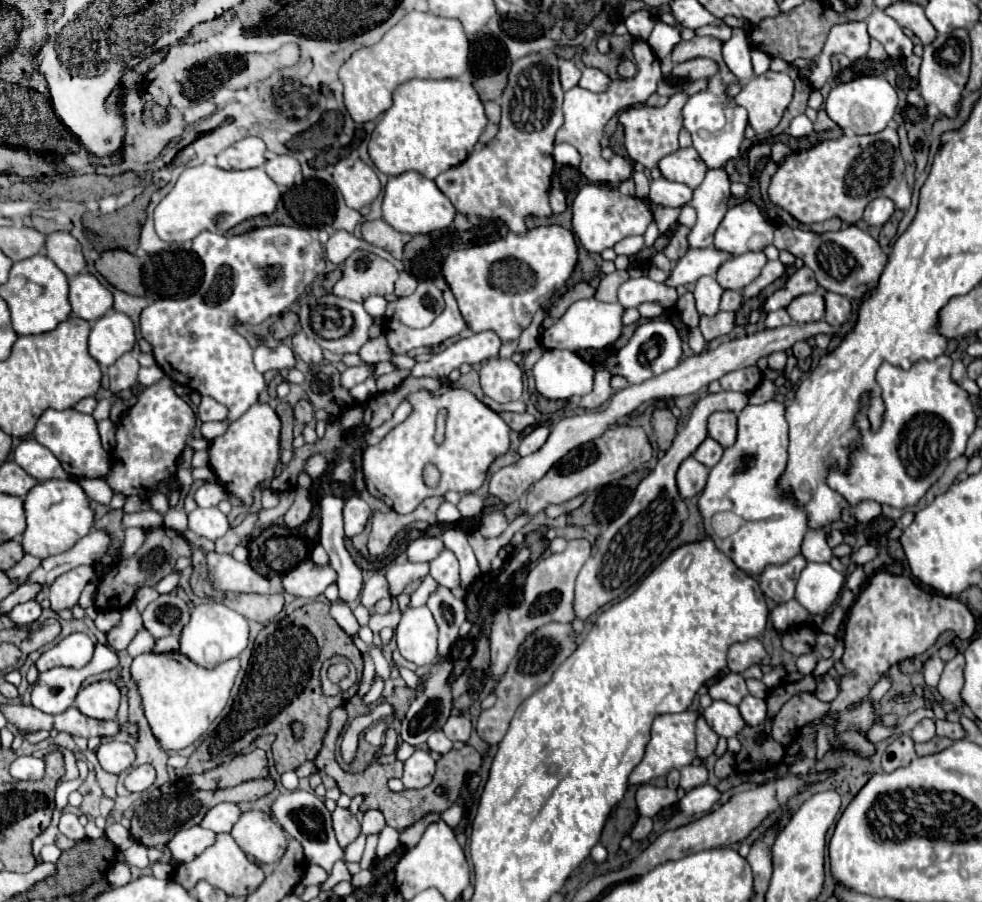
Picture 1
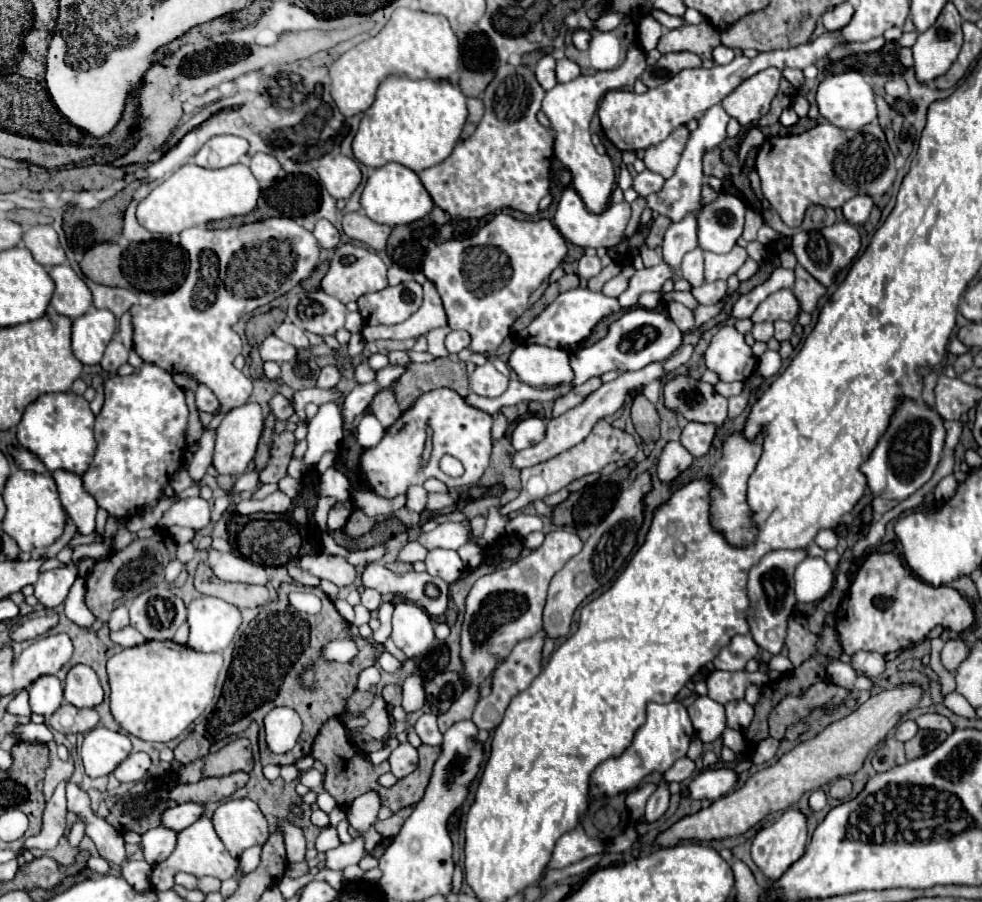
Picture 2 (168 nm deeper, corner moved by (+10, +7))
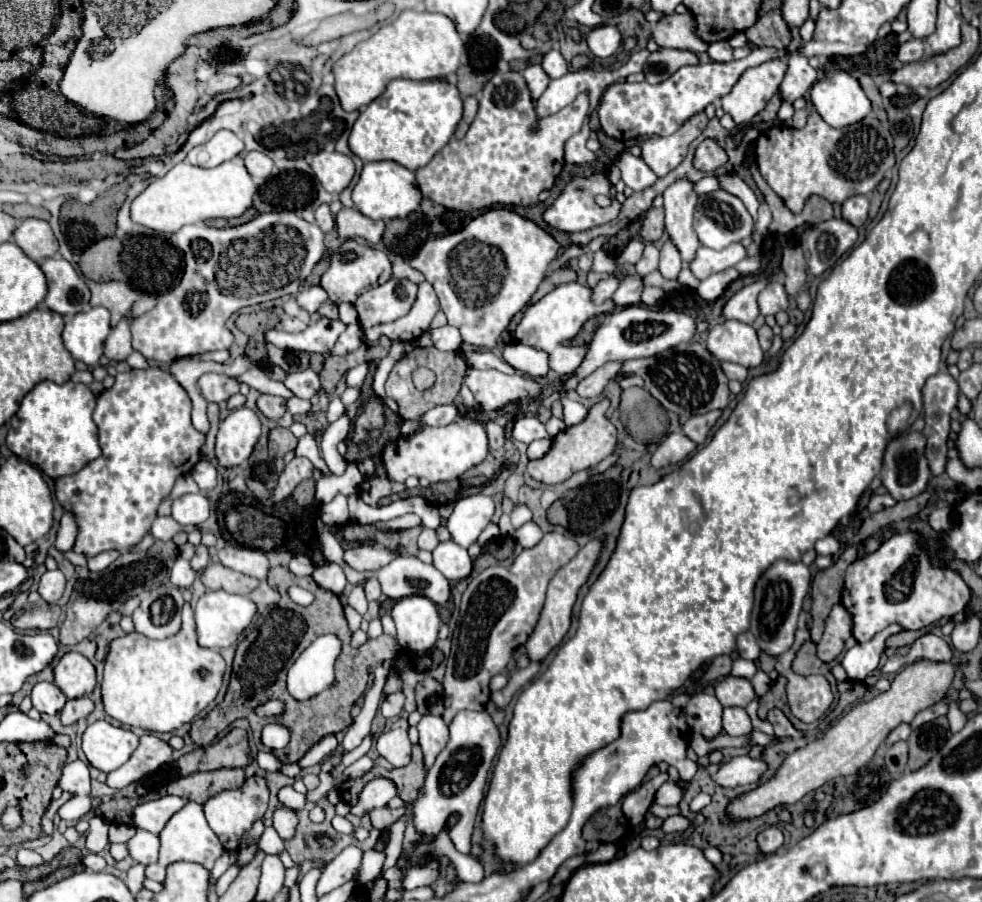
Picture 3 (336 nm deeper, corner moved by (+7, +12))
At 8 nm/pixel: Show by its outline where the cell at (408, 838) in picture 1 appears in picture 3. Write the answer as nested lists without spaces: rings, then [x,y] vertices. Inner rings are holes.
[[[384,806],[384,808],[374,808],[372,812],[368,812],[368,816],[370,816],[372,826],[374,826],[376,830],[386,830],[386,828],[390,828],[398,818],[402,818],[404,812],[406,812],[406,808],[392,810],[392,808]]]

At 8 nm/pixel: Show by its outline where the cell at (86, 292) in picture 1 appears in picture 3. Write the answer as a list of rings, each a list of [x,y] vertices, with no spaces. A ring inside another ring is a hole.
[[[60,256],[46,258],[40,270],[48,282],[48,294],[44,296],[48,310],[62,316],[74,316],[88,308],[90,290],[68,260]]]

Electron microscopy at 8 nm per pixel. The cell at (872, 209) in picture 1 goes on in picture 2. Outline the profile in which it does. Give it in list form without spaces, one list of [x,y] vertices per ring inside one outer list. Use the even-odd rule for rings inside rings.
[[[857,195],[843,205],[843,215],[847,217],[849,223],[857,225],[857,223],[865,223],[869,219],[871,209],[873,209],[873,199],[867,195]]]

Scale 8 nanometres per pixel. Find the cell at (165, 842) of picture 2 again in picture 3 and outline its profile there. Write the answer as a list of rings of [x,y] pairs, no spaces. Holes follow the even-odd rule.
[[[136,832],[128,842],[128,854],[134,858],[134,862],[138,864],[152,864],[156,862],[156,856],[158,856],[158,848],[160,848],[160,842],[158,842],[158,836],[152,834],[152,832]]]

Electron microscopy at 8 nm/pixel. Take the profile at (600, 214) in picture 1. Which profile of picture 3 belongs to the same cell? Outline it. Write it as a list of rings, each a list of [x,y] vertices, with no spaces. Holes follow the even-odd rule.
[[[593,173],[590,176],[576,176],[572,178],[564,190],[560,192],[560,196],[552,202],[552,206],[544,212],[544,220],[552,226],[552,228],[558,228],[558,230],[564,230],[564,232],[582,232],[582,230],[588,230],[588,228],[594,228],[594,226],[600,226],[600,224],[606,224],[610,220],[614,220],[618,214],[620,214],[620,202],[618,200],[612,200],[612,204],[608,208],[600,208],[596,202],[594,202],[594,194],[601,194],[610,197],[611,183],[607,176],[603,173]]]

